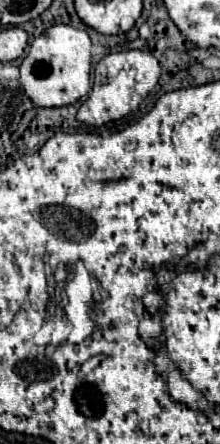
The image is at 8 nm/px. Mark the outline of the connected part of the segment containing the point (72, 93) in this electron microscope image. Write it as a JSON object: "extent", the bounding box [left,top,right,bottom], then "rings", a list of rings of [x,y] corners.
{"extent":[20,24,90,108],"rings":[[[56,24],[42,32],[20,64],[20,84],[28,98],[44,108],[68,106],[90,92],[90,36],[84,30]]]}

